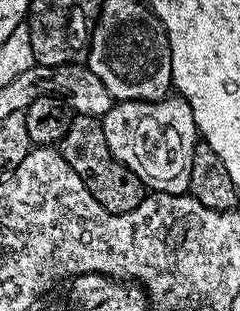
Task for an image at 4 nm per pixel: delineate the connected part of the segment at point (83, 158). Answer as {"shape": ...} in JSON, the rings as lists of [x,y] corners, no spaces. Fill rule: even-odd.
{"shape":[[[72,116],[69,131],[65,131],[65,139],[59,142],[57,148],[63,154],[65,163],[69,163],[69,167],[73,167],[77,175],[81,175],[85,187],[109,212],[133,211],[133,207],[141,203],[145,196],[143,183],[132,170],[127,169],[110,153],[100,118]]]}

